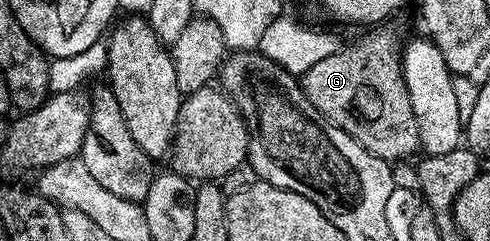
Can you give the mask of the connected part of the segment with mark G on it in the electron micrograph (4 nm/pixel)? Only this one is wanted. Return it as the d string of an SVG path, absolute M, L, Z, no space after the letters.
M380 25L369 35L361 37L357 43L349 47L341 46L334 53L322 57L322 61L314 61L306 73L299 76L300 85L303 87L310 105L320 114L321 120L327 121L331 126L342 129L358 145L362 145L372 155L379 159L389 161L404 161L415 151L421 150L418 121L414 117L414 105L410 105L410 93L406 89L404 80L404 60L402 58L402 39L388 28Z

